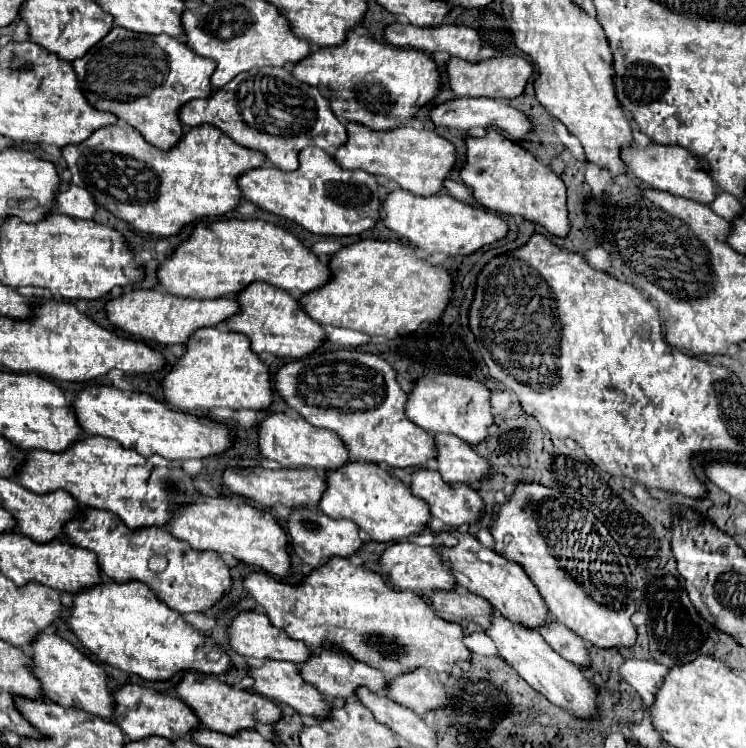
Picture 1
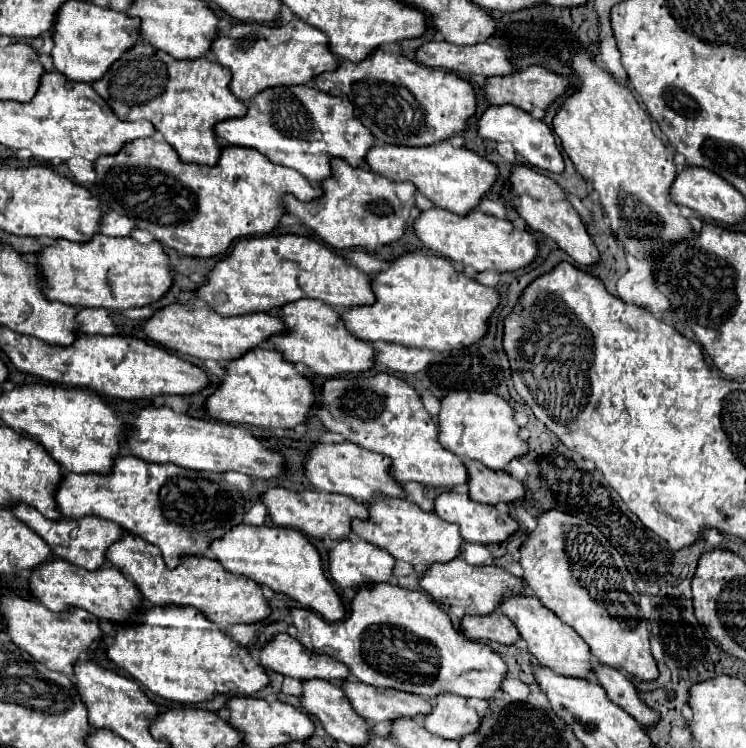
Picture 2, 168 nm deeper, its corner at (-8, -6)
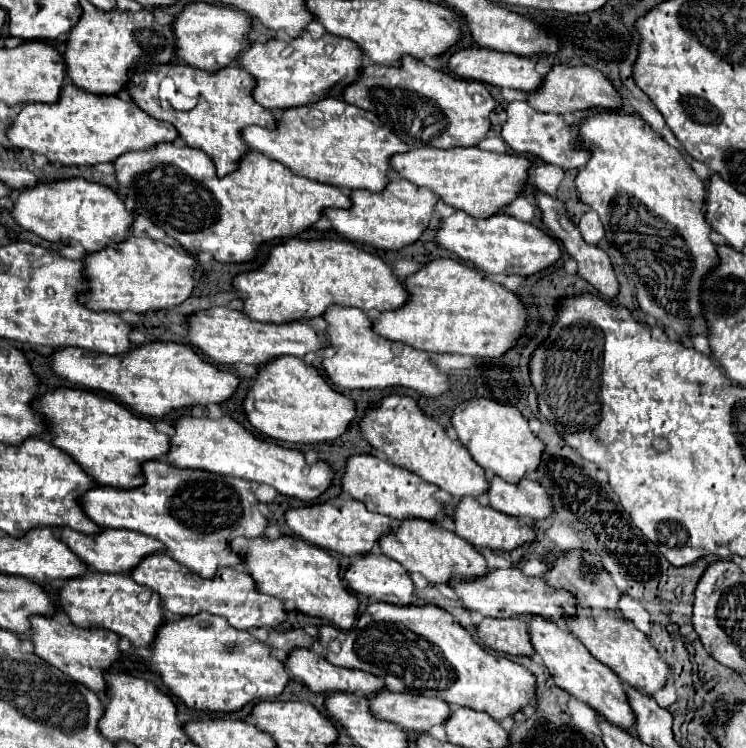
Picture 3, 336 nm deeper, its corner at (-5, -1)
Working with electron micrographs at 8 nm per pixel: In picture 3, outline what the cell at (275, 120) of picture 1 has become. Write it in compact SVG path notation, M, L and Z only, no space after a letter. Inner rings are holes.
M333 96L305 106L273 110L273 116L275 128L249 126L241 130L245 144L267 158L281 162L295 174L345 190L383 190L385 182L389 182L387 170L391 154L407 150L407 146L371 112L345 104Z

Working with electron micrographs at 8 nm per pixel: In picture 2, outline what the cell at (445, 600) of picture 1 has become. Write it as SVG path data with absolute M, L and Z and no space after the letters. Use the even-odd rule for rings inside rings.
M500 611L486 617L468 615L462 619L460 629L472 641L496 641L502 645L514 645L520 641L520 635L514 623Z

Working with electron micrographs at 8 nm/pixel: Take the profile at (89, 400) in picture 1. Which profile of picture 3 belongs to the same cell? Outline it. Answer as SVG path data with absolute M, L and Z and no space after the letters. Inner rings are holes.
M181 416L173 420L171 426L173 436L169 438L171 444L165 454L165 460L173 466L209 470L213 474L243 478L249 482L263 482L273 486L277 492L285 496L295 496L303 502L313 502L331 484L333 470L327 462L307 466L299 450L265 442L255 434L251 434L249 430L245 430L239 422L235 422L229 416L223 416L219 420Z

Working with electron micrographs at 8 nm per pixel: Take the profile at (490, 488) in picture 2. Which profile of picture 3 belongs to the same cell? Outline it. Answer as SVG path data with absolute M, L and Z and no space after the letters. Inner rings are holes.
M493 476L483 496L491 508L511 516L543 520L551 514L551 498L537 481L521 480L517 484L509 484Z

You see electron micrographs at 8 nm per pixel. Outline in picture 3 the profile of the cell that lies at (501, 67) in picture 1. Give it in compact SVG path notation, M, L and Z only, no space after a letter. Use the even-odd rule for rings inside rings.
M555 64L541 82L541 88L525 94L527 104L539 112L555 112L565 114L573 110L585 110L585 108L619 108L621 98L617 90L611 86L611 82L595 68L589 66L563 66Z

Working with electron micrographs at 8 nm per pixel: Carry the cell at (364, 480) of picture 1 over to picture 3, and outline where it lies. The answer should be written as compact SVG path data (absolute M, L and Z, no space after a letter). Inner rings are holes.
M423 518L401 520L399 528L393 528L389 534L383 534L379 538L379 550L385 556L397 560L407 572L419 572L433 584L449 582L451 576L477 578L489 570L485 558L475 550L473 544L459 538L455 532L449 532L439 524L433 524Z

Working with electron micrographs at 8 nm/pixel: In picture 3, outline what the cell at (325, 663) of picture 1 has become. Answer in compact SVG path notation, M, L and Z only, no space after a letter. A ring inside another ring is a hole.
M385 688L375 692L367 702L375 718L393 722L409 732L427 732L431 726L443 724L449 716L449 704L439 698L395 694Z

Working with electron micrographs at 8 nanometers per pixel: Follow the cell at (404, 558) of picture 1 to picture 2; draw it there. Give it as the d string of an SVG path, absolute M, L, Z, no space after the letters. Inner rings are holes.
M454 559L450 563L432 565L428 569L428 573L422 575L420 585L434 601L440 601L444 605L464 607L468 615L490 615L490 613L494 613L494 609L506 597L510 597L510 595L526 595L524 581L510 575L502 567L498 567L498 565L474 567L474 565L466 563L464 559Z

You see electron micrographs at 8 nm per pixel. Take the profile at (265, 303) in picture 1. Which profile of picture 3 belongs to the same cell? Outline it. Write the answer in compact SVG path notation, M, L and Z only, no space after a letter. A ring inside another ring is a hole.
M331 304L323 312L323 320L327 322L327 346L333 348L333 356L323 358L323 370L335 386L347 390L383 390L393 386L405 386L423 396L439 396L449 388L447 374L439 372L431 364L427 352L415 350L403 342L391 342L387 338L377 336L371 330L369 316L361 310Z

